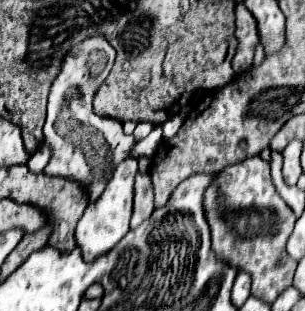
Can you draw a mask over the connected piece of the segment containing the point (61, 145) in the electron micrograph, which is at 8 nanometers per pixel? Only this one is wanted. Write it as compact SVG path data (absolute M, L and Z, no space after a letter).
M102 35L88 37L76 43L66 53L60 73L50 87L48 113L42 127L44 141L52 147L52 159L44 173L58 177L74 177L76 181L82 181L84 189L90 195L90 203L94 203L94 199L102 195L114 169L120 161L128 157L128 151L134 145L134 137L122 131L120 121L94 115L92 111L92 97L98 85L102 85L108 77L114 65L114 57L114 47Z

